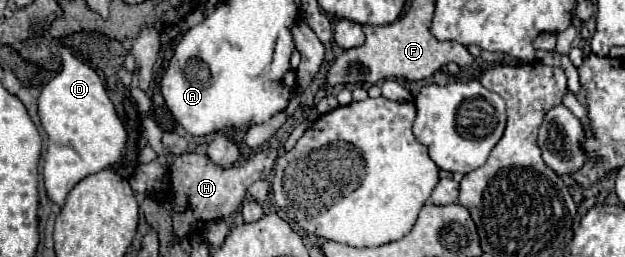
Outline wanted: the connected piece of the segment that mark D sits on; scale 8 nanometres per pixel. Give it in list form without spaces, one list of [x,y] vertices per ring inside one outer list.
[[[62,47],[60,57],[62,71],[48,85],[44,85],[38,97],[38,113],[42,127],[48,133],[48,149],[44,159],[46,193],[54,203],[64,205],[66,195],[76,183],[122,159],[128,133],[100,75],[90,65],[76,59],[66,47]]]

